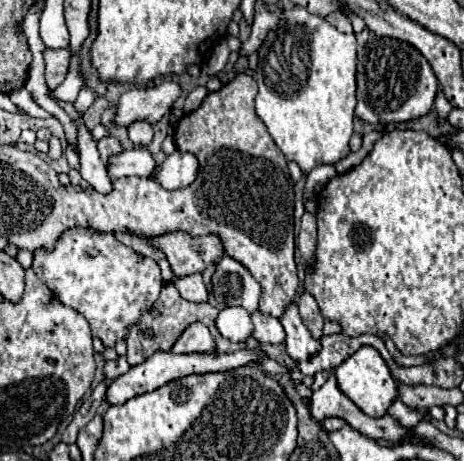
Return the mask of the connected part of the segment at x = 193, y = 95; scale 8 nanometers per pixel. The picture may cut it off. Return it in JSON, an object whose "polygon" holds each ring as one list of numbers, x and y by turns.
{"polygon":[[199,86,191,91,185,99,184,113,189,114,197,109,208,94,209,91,205,86]]}

